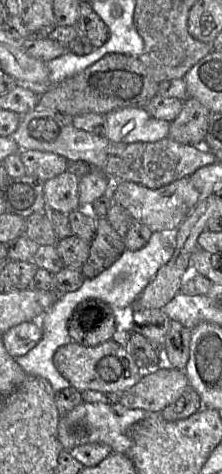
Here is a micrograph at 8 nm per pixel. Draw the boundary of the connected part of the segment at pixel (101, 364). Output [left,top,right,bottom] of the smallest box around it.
[53,339,144,392]

